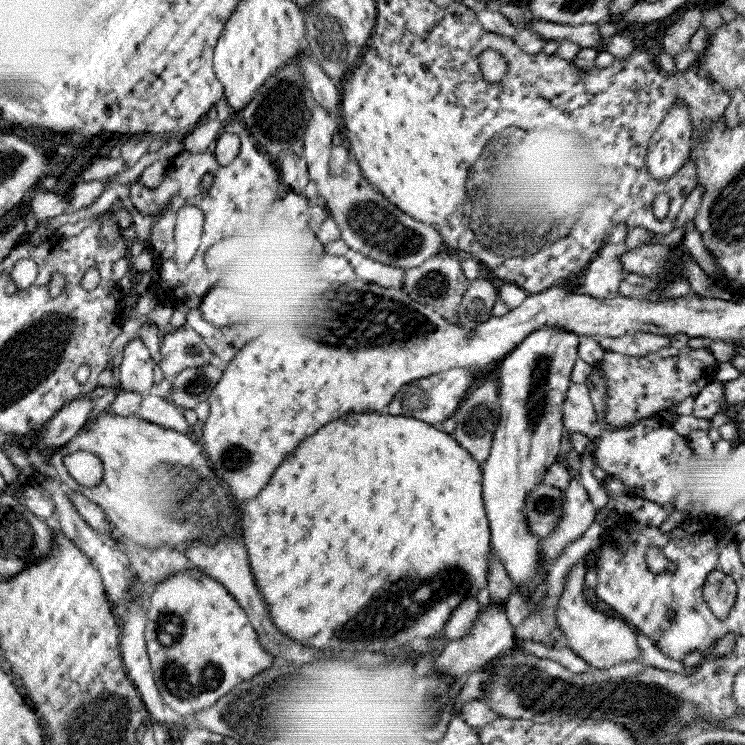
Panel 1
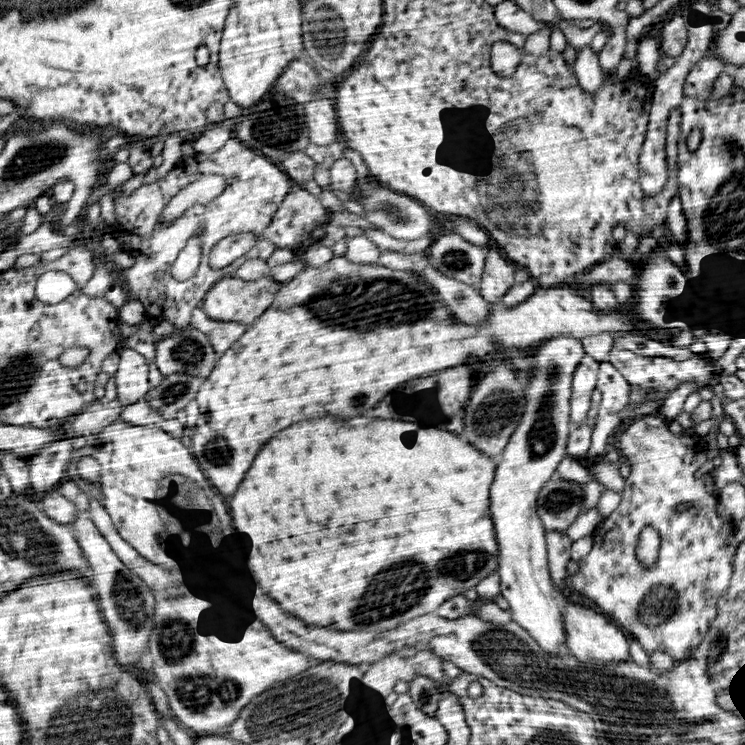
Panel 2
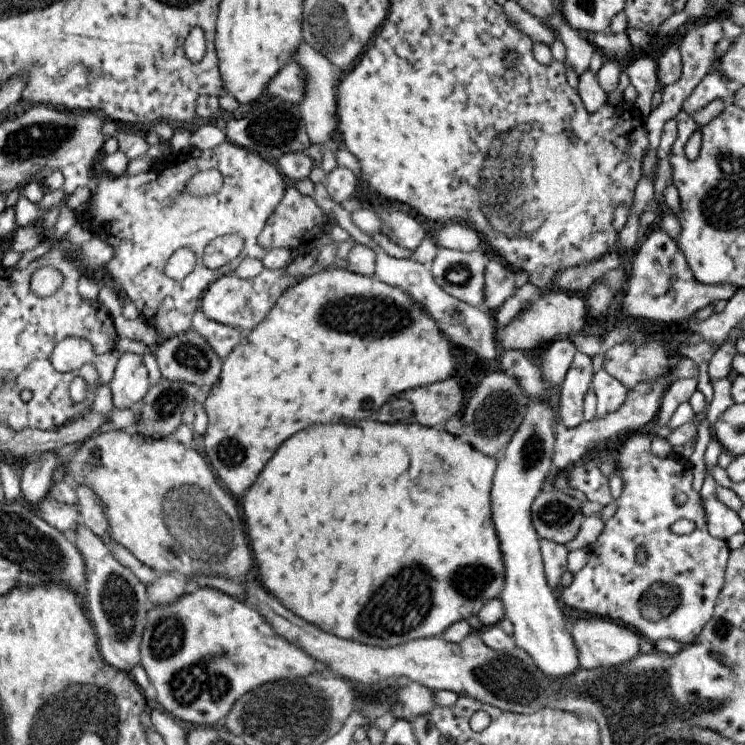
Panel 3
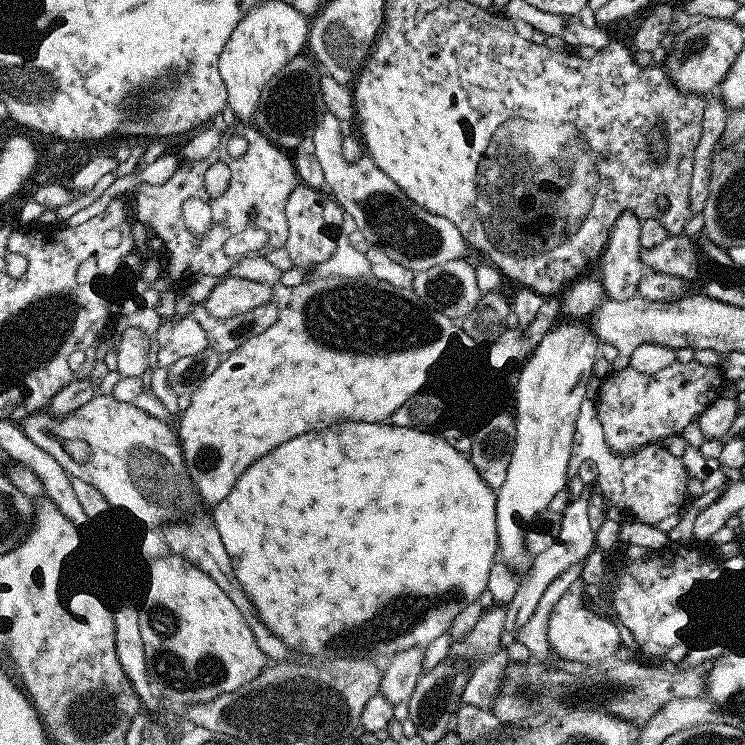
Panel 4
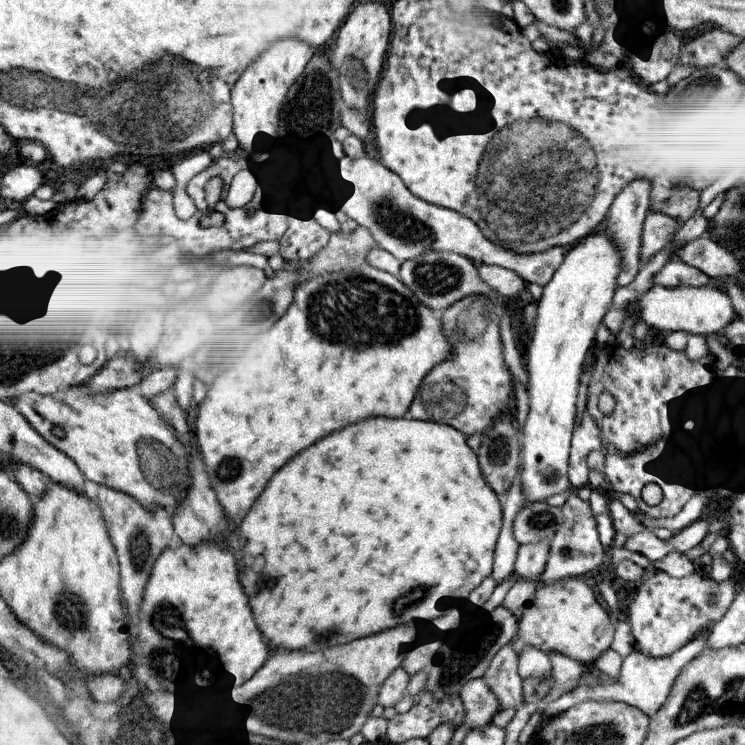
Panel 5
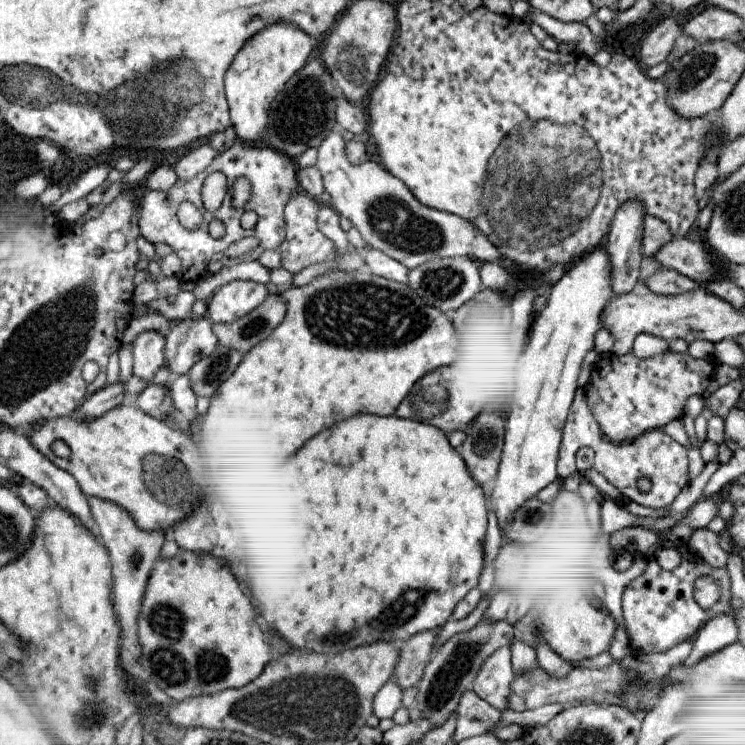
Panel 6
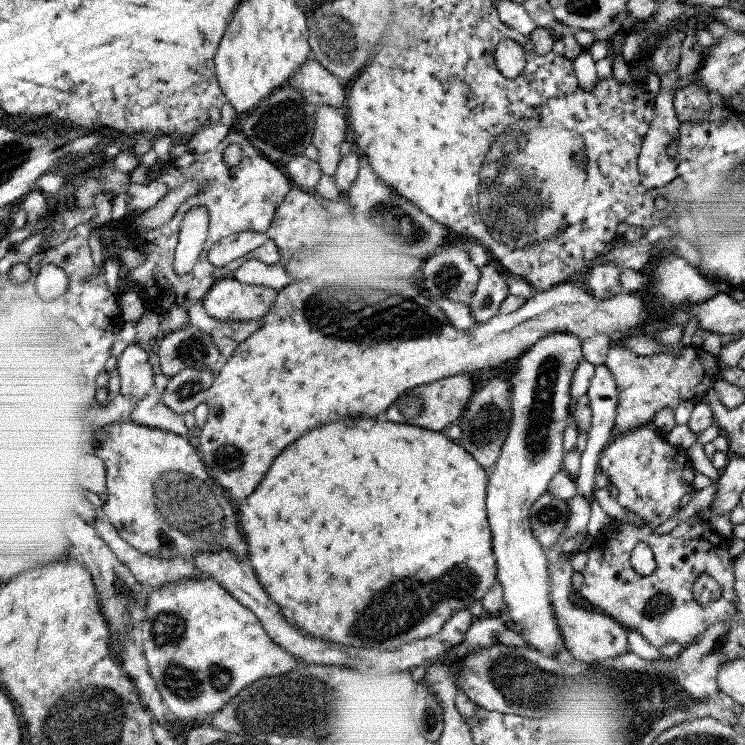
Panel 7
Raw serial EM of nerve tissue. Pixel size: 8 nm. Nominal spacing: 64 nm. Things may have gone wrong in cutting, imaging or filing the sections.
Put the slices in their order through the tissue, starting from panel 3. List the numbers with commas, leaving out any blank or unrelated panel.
3, 2, 7, 1, 4, 6, 5

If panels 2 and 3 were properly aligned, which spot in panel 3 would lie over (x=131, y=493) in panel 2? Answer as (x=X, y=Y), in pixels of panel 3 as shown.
(x=131, y=495)

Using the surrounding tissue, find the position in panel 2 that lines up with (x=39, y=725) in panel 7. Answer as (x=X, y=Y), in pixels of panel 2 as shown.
(x=49, y=730)

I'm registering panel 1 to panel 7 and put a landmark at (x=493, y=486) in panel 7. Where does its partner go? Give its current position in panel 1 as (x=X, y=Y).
(x=488, y=474)

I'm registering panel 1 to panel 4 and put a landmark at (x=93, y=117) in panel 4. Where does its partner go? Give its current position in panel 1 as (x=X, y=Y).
(x=89, y=121)

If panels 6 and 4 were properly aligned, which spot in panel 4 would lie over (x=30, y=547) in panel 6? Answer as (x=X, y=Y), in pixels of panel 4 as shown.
(x=21, y=531)

